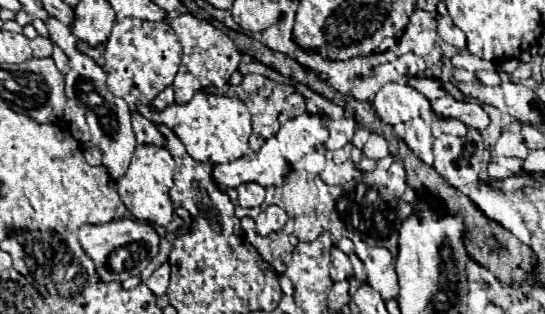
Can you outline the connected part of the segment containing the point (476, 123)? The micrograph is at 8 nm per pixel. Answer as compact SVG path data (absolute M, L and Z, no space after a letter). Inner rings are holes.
M461 100L461 102L449 102L445 104L445 110L443 112L435 112L437 116L443 116L443 118L455 118L459 122L463 122L469 130L485 130L489 126L489 116L485 114L485 110L477 104L477 102L471 102L471 100Z

